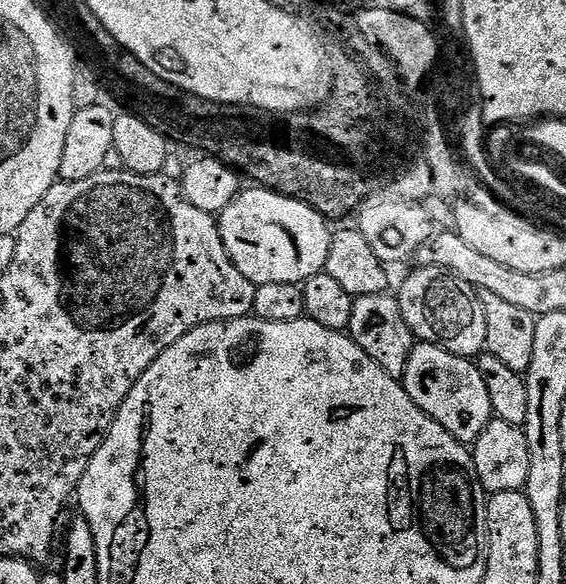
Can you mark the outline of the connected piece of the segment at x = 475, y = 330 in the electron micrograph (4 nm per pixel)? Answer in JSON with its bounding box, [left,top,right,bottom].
[399,265,487,360]

